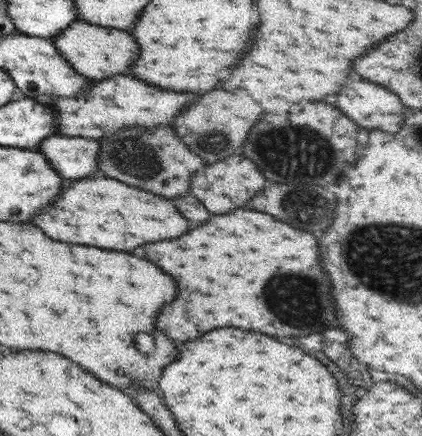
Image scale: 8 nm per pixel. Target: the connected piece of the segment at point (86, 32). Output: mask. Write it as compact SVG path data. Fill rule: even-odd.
M80 19L52 39L52 42L74 70L91 80L104 80L117 74L126 75L138 58L138 44L132 34L124 30L93 25Z

